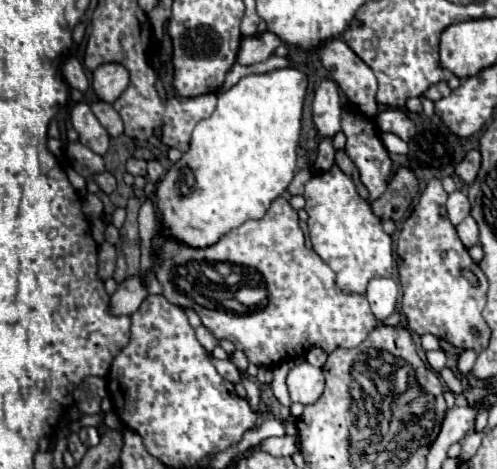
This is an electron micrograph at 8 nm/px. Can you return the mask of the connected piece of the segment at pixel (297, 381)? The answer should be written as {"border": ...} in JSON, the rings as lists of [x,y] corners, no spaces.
{"border":[[[302,360],[288,372],[286,384],[290,390],[292,402],[314,404],[324,392],[324,374],[308,360]]]}

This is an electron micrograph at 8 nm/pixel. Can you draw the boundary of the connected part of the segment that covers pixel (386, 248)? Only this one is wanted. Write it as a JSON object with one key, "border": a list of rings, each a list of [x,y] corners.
{"border":[[[336,164],[324,174],[314,174],[306,184],[308,230],[314,252],[336,272],[336,284],[344,292],[364,294],[370,278],[390,278],[394,268],[392,238],[384,232],[380,218],[372,212],[368,200],[364,200],[352,178],[344,174]]]}

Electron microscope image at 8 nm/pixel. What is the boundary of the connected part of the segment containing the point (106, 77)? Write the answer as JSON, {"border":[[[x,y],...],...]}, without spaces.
{"border":[[[108,62],[102,64],[94,70],[94,80],[92,86],[100,100],[104,102],[114,102],[126,88],[128,88],[128,70],[118,64],[118,62]]]}

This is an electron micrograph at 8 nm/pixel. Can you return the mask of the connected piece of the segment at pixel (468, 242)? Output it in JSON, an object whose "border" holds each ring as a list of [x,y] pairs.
{"border":[[[466,216],[460,224],[458,224],[458,236],[462,240],[464,246],[474,246],[478,242],[478,226],[474,222],[472,216]]]}

